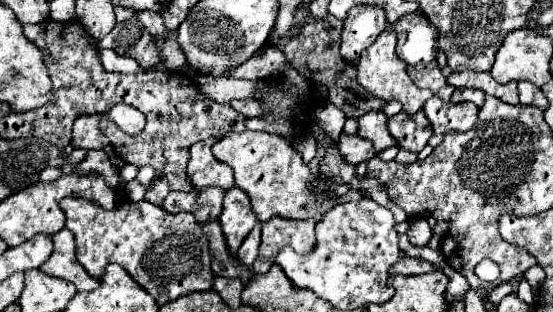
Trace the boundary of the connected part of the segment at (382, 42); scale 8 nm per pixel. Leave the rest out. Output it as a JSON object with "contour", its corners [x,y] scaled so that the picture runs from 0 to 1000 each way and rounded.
{"contour":[[[694,93],[684,112],[684,125],[665,157],[655,163],[655,176],[647,189],[647,208],[644,208],[647,215],[647,266],[687,317],[723,324],[731,337],[731,356],[749,369],[781,311],[781,292],[778,285],[759,285],[745,266],[745,253],[738,247],[738,228],[734,228],[738,221],[734,202],[716,176],[716,138],[720,138],[716,99],[712,93]]]}

